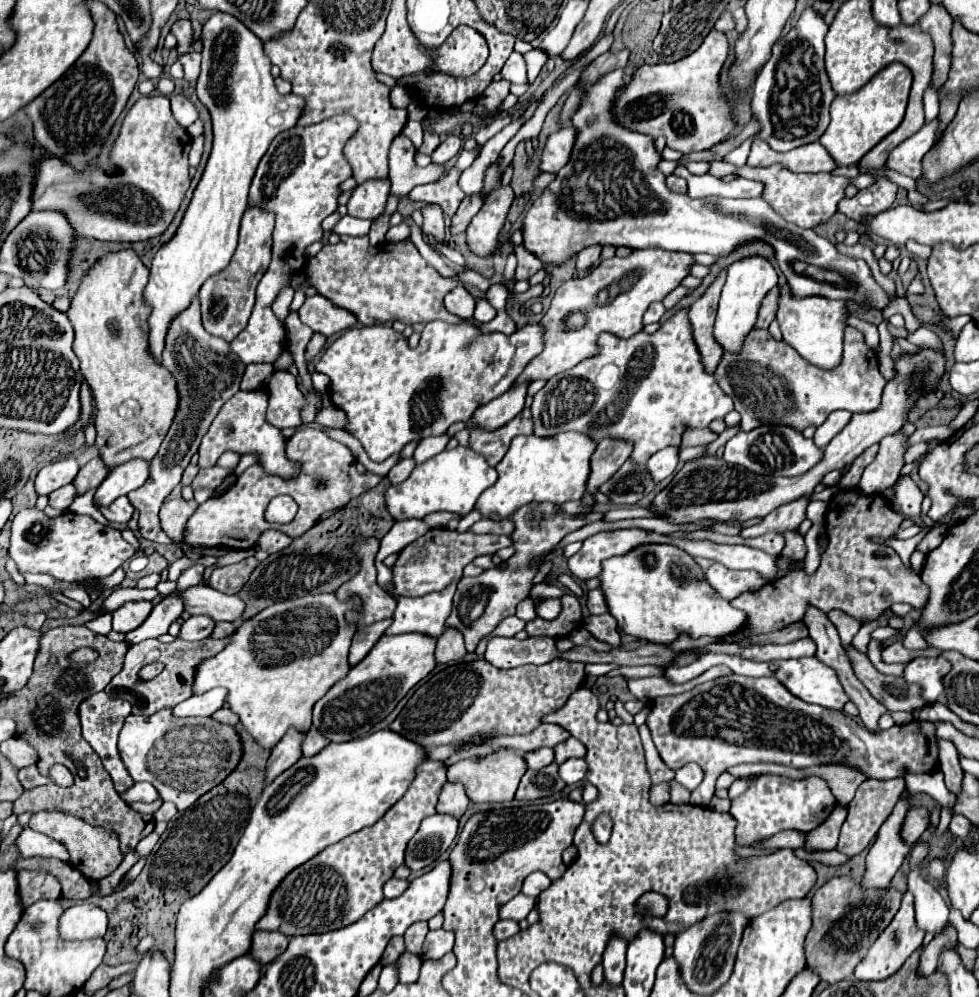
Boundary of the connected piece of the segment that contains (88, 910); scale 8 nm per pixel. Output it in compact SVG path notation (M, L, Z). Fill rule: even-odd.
M76 903L68 907L58 919L58 935L68 941L104 937L108 925L106 913L90 903Z

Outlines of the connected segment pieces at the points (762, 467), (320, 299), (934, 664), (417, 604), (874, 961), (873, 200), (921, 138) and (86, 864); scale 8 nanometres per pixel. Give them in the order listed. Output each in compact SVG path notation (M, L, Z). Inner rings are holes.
M760 425L752 431L738 431L724 449L724 461L746 467L760 475L782 475L794 477L806 473L816 461L820 461L822 449L814 445L812 439L806 439L800 431L790 425Z
M324 295L308 297L298 313L300 313L302 323L306 323L308 327L312 327L314 331L318 331L326 337L346 331L358 323L358 319L348 309L336 307Z
M918 657L906 665L904 679L906 683L920 685L922 701L934 703L944 691L940 677L948 673L948 667L950 665L944 661L944 657Z
M448 585L444 591L428 593L424 597L396 597L398 607L392 617L392 625L386 629L386 635L422 633L438 639L444 631L442 627L446 627L454 591L456 585Z
M904 893L902 897L902 903L900 903L900 909L898 913L894 915L894 919L890 921L890 925L884 929L884 933L872 943L872 947L868 949L866 957L856 965L854 969L854 979L858 981L882 981L882 979L888 979L890 975L894 975L902 965L904 961L922 945L922 939L924 939L924 931L916 927L916 921L914 921L914 909L912 909L912 893Z
M880 177L870 187L859 190L854 197L844 197L838 203L838 209L850 219L860 221L860 217L864 217L866 213L882 213L884 209L890 209L896 191L898 191L896 183L892 183L888 177Z
M932 119L928 123L924 123L924 127L914 133L912 137L908 137L904 143L900 143L898 147L892 149L892 153L888 155L888 169L894 169L902 175L908 175L912 179L918 179L922 173L920 161L924 157L924 153L934 145L936 141L936 133L940 127L940 119Z
M60 811L34 813L30 817L30 829L40 831L40 833L52 837L54 841L62 843L70 853L70 865L74 869L78 869L90 881L98 881L98 879L110 875L122 863L120 843L118 843L118 837L114 833L106 833L104 829L92 827L92 825L72 817L72 815L66 815L66 813L60 813Z

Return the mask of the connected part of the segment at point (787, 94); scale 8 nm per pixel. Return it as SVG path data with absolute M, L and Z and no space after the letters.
M808 7L802 11L798 23L794 29L784 39L778 39L774 49L772 49L772 59L762 67L756 85L754 85L754 95L752 95L752 119L760 123L760 131L748 139L752 143L754 139L766 141L772 149L776 151L790 151L806 143L814 143L820 139L820 135L826 131L830 123L828 107L832 99L836 97L832 93L826 69L824 69L824 37L826 37L828 25L824 23L824 17L814 9Z

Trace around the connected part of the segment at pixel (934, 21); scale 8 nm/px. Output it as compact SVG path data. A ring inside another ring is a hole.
M930 5L930 9L918 19L918 29L922 33L932 37L934 43L934 77L932 83L940 89L944 85L948 69L950 69L950 59L952 59L952 39L950 39L950 27L952 27L952 17L946 11L944 5Z

